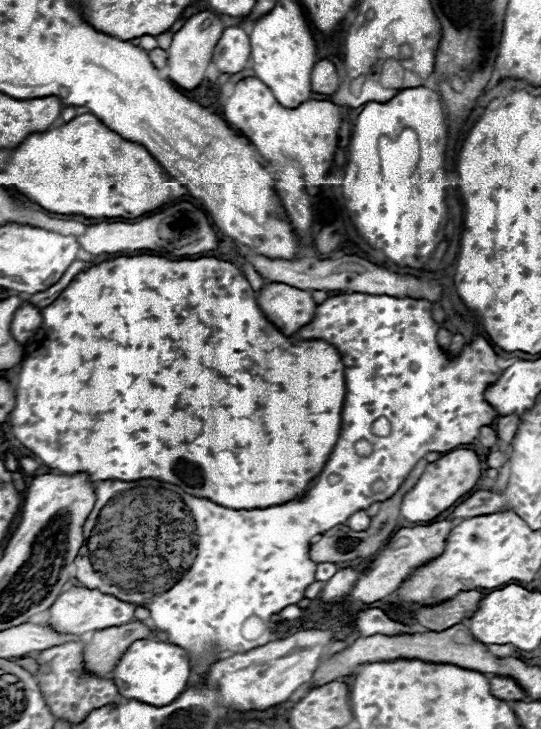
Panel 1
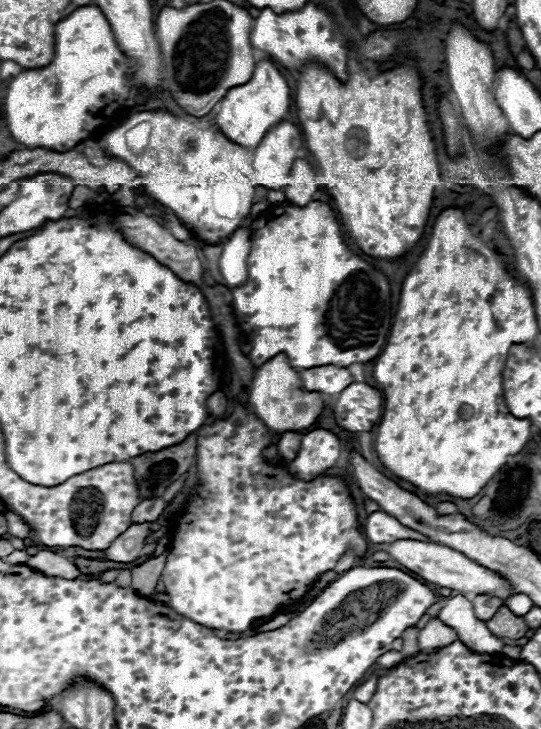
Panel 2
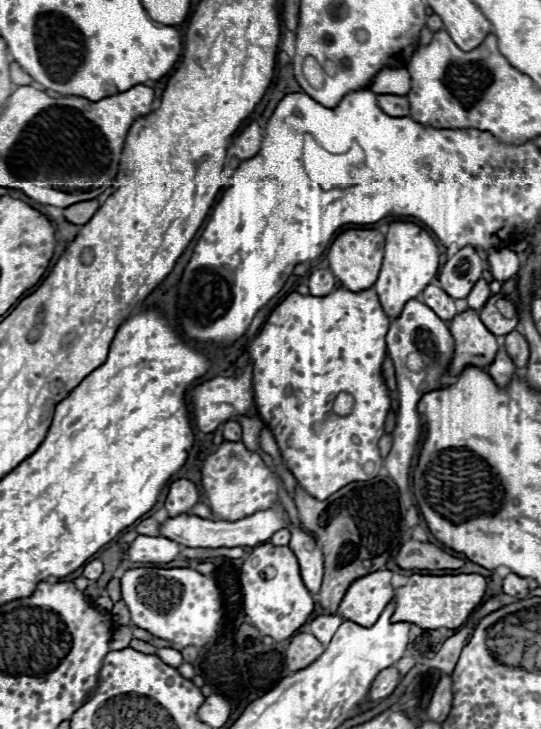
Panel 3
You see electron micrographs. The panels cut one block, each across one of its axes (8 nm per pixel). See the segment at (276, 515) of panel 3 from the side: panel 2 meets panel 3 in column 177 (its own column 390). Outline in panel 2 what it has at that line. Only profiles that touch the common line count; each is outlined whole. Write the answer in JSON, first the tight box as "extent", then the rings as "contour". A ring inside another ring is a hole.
{"extent":[364,510,430,544],"contour":[[[382,510],[368,514],[366,524],[364,524],[364,534],[366,534],[368,542],[372,542],[372,544],[394,542],[394,540],[400,540],[400,538],[412,538],[412,540],[420,540],[420,542],[430,540],[424,534],[420,534],[420,532],[416,532],[412,528],[402,526],[396,518],[388,516]]]}

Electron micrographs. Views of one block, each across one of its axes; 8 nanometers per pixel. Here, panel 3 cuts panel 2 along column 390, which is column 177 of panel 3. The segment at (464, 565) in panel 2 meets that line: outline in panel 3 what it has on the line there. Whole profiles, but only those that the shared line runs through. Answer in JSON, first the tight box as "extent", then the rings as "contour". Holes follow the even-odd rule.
{"extent":[128,536,178,562],"contour":[[[138,536],[128,548],[128,556],[134,562],[172,562],[178,554],[178,542],[162,536]]]}

